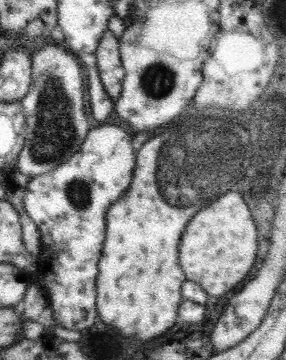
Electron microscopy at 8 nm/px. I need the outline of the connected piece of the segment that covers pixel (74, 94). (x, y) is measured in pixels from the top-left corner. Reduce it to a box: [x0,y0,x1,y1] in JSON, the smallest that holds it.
[16,37,89,178]

